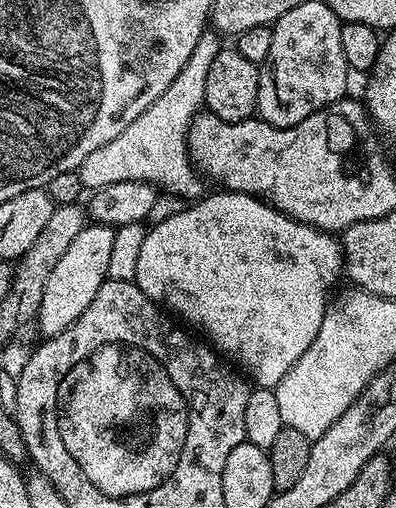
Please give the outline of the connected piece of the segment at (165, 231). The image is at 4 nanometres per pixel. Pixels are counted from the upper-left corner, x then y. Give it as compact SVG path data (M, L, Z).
M214 190L211 196L210 193L203 195L201 200L191 203L180 214L172 214L172 218L153 225L147 231L144 242L140 246L140 258L136 258L136 274L133 281L149 300L154 301L159 306L165 306L171 313L179 312L187 320L187 322L185 321L187 325L195 324L196 327L202 328L203 334L201 333L201 335L223 357L231 356L235 360L233 363L257 387L275 389L284 378L284 374L288 374L288 370L292 370L292 366L298 361L300 354L304 354L304 350L308 350L308 346L312 346L312 338L316 338L316 334L320 330L320 322L326 313L328 303L326 291L333 286L334 279L340 276L343 268L342 249L339 241L331 233L319 232L317 228L301 224L300 221L293 220L292 217L286 216L283 212L276 211L271 204L266 204L254 196L243 192Z

